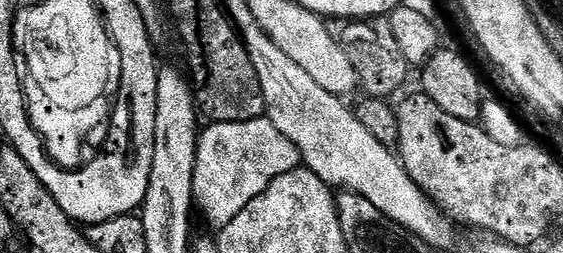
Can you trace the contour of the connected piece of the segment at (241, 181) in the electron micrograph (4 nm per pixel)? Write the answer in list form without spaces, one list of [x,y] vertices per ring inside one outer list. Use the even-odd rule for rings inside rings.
[[[265,117],[243,123],[210,123],[207,128],[198,137],[194,202],[214,229],[221,229],[238,216],[248,201],[260,197],[273,179],[299,170],[302,154]]]

